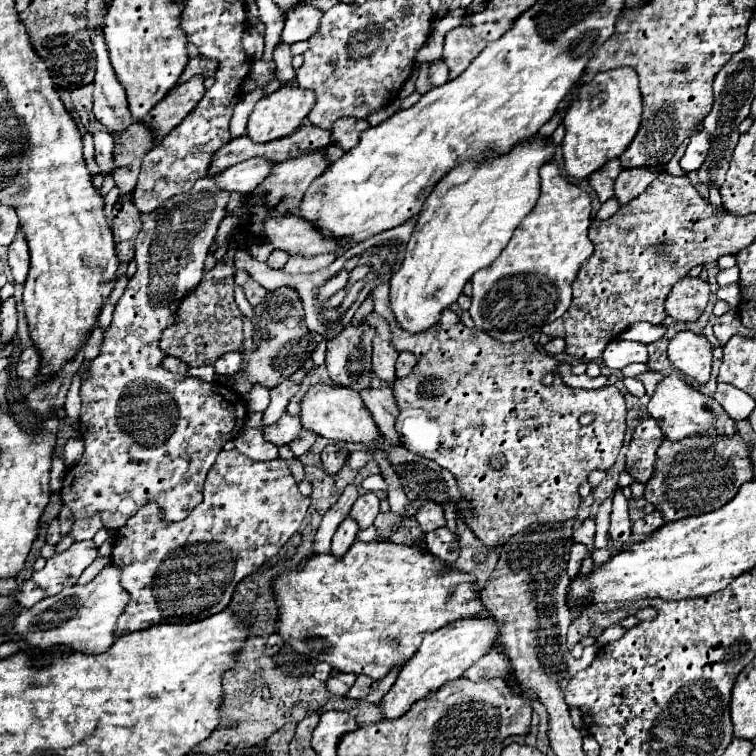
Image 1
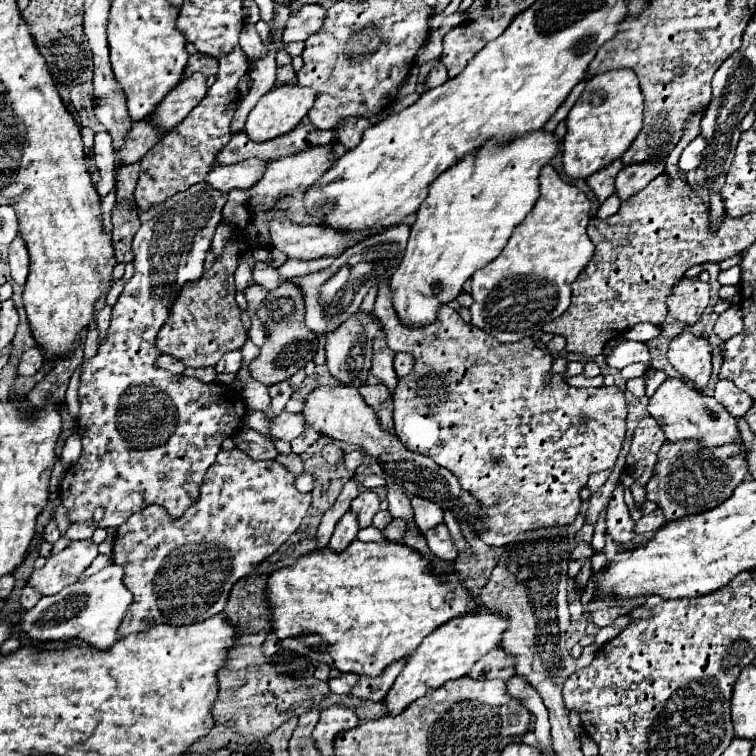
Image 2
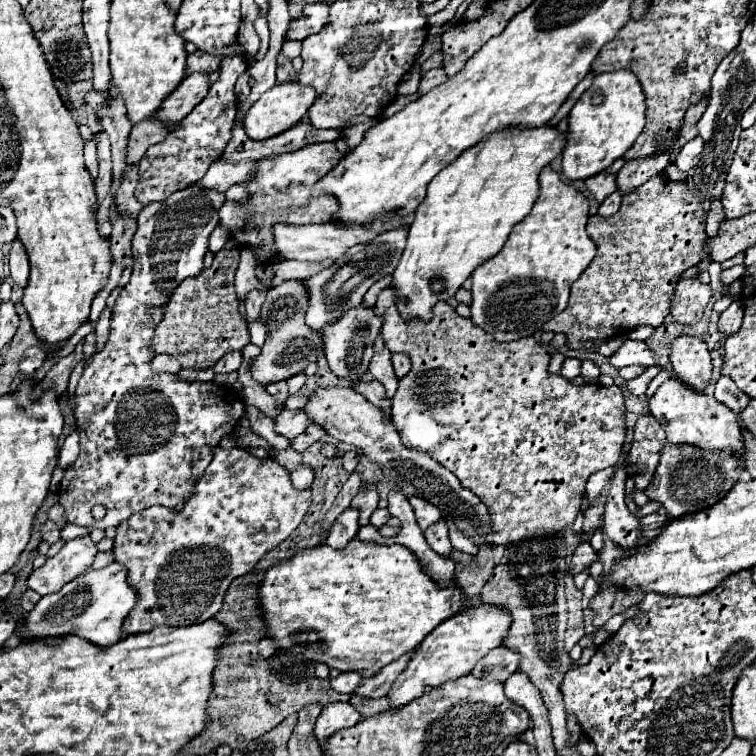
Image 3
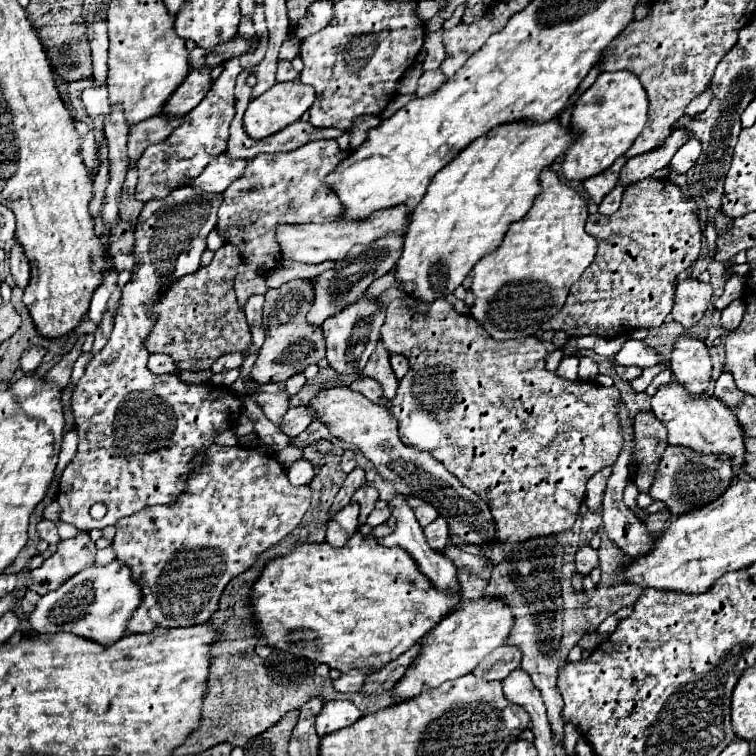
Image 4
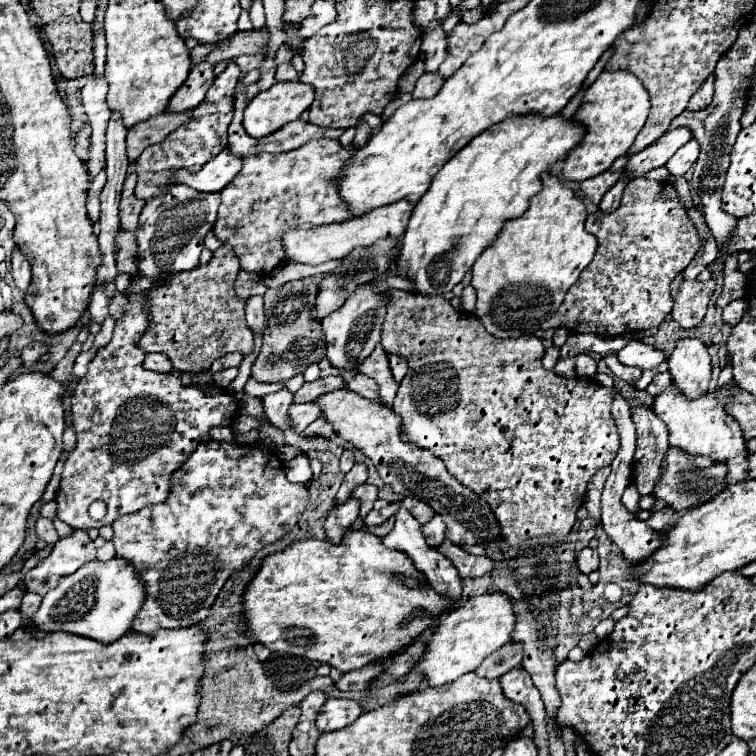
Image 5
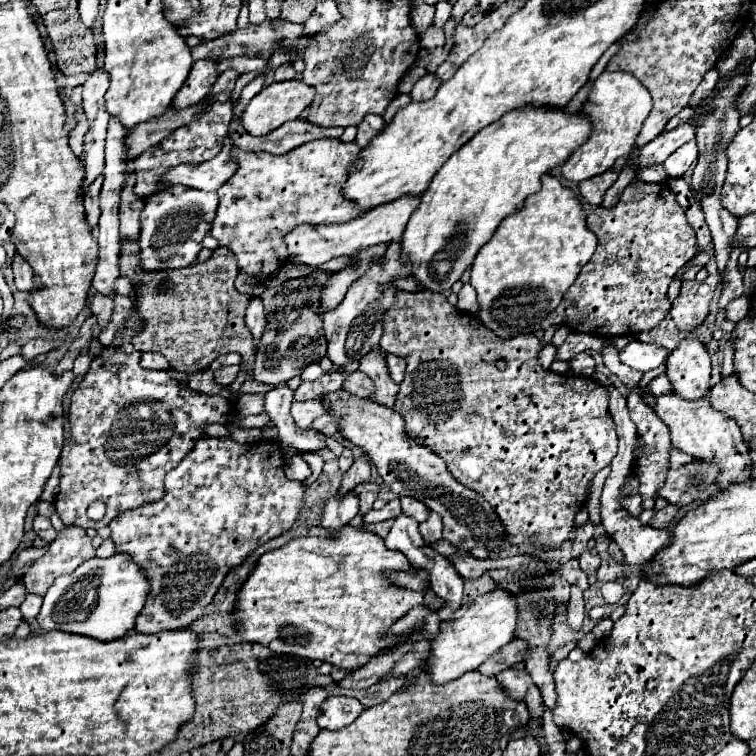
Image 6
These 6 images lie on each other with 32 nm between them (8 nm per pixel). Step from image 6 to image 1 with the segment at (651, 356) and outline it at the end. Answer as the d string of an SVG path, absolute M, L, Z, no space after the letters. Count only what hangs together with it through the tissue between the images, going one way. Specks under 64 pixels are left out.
M616 340L610 342L602 354L604 364L612 370L622 370L624 366L632 362L648 362L648 350L646 344L640 342L626 342L626 340Z

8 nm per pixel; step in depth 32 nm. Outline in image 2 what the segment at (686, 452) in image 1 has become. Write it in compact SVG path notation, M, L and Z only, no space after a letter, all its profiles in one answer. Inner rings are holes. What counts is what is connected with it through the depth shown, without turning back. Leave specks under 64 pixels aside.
M666 442L664 448L660 448L658 452L658 464L652 478L656 498L650 498L650 482L646 486L646 498L650 502L656 502L664 510L666 520L678 520L688 514L710 510L712 506L724 502L746 474L748 474L748 464L738 444L708 450L698 442L680 442L680 444ZM664 492L670 492L670 496L666 496Z

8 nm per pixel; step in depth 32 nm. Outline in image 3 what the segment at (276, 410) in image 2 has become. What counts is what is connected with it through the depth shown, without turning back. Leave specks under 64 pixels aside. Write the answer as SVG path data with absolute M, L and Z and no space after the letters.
M286 381L268 384L265 386L265 389L268 394L274 394L280 402L282 402L284 398L288 398L288 386Z

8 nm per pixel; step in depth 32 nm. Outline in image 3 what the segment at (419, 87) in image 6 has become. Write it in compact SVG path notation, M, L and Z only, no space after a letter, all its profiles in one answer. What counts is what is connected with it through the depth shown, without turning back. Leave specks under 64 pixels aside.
M436 68L436 70L426 72L426 74L422 76L422 80L420 80L418 96L420 96L420 94L428 94L432 88L436 88L438 84L442 84L446 78L448 78L448 76L444 74L444 70L442 70L442 68Z

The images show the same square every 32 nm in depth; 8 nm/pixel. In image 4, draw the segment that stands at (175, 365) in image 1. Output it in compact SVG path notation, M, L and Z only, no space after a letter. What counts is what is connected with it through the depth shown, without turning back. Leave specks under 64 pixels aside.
M150 354L150 358L148 358L148 368L150 368L154 374L176 372L176 366L174 366L172 358L166 356L166 354Z

